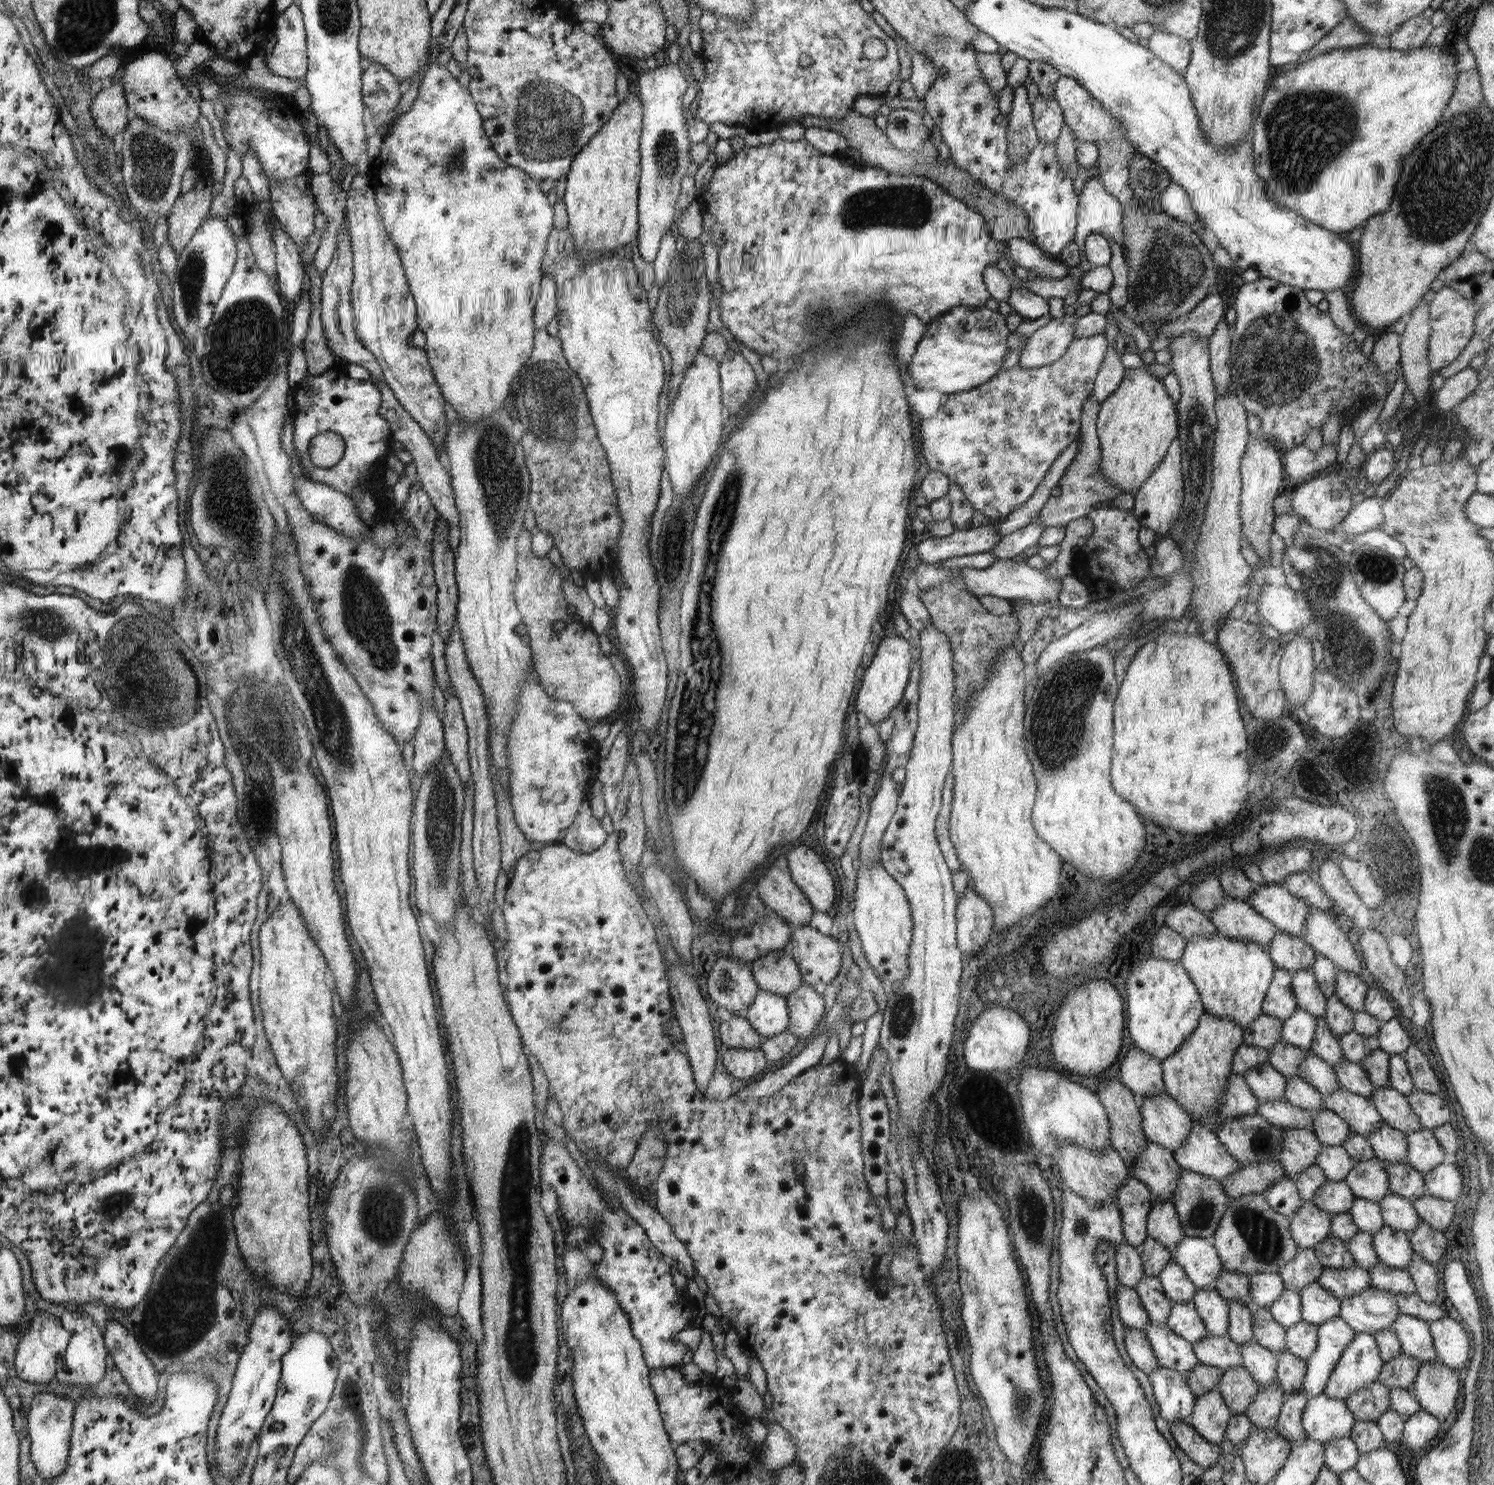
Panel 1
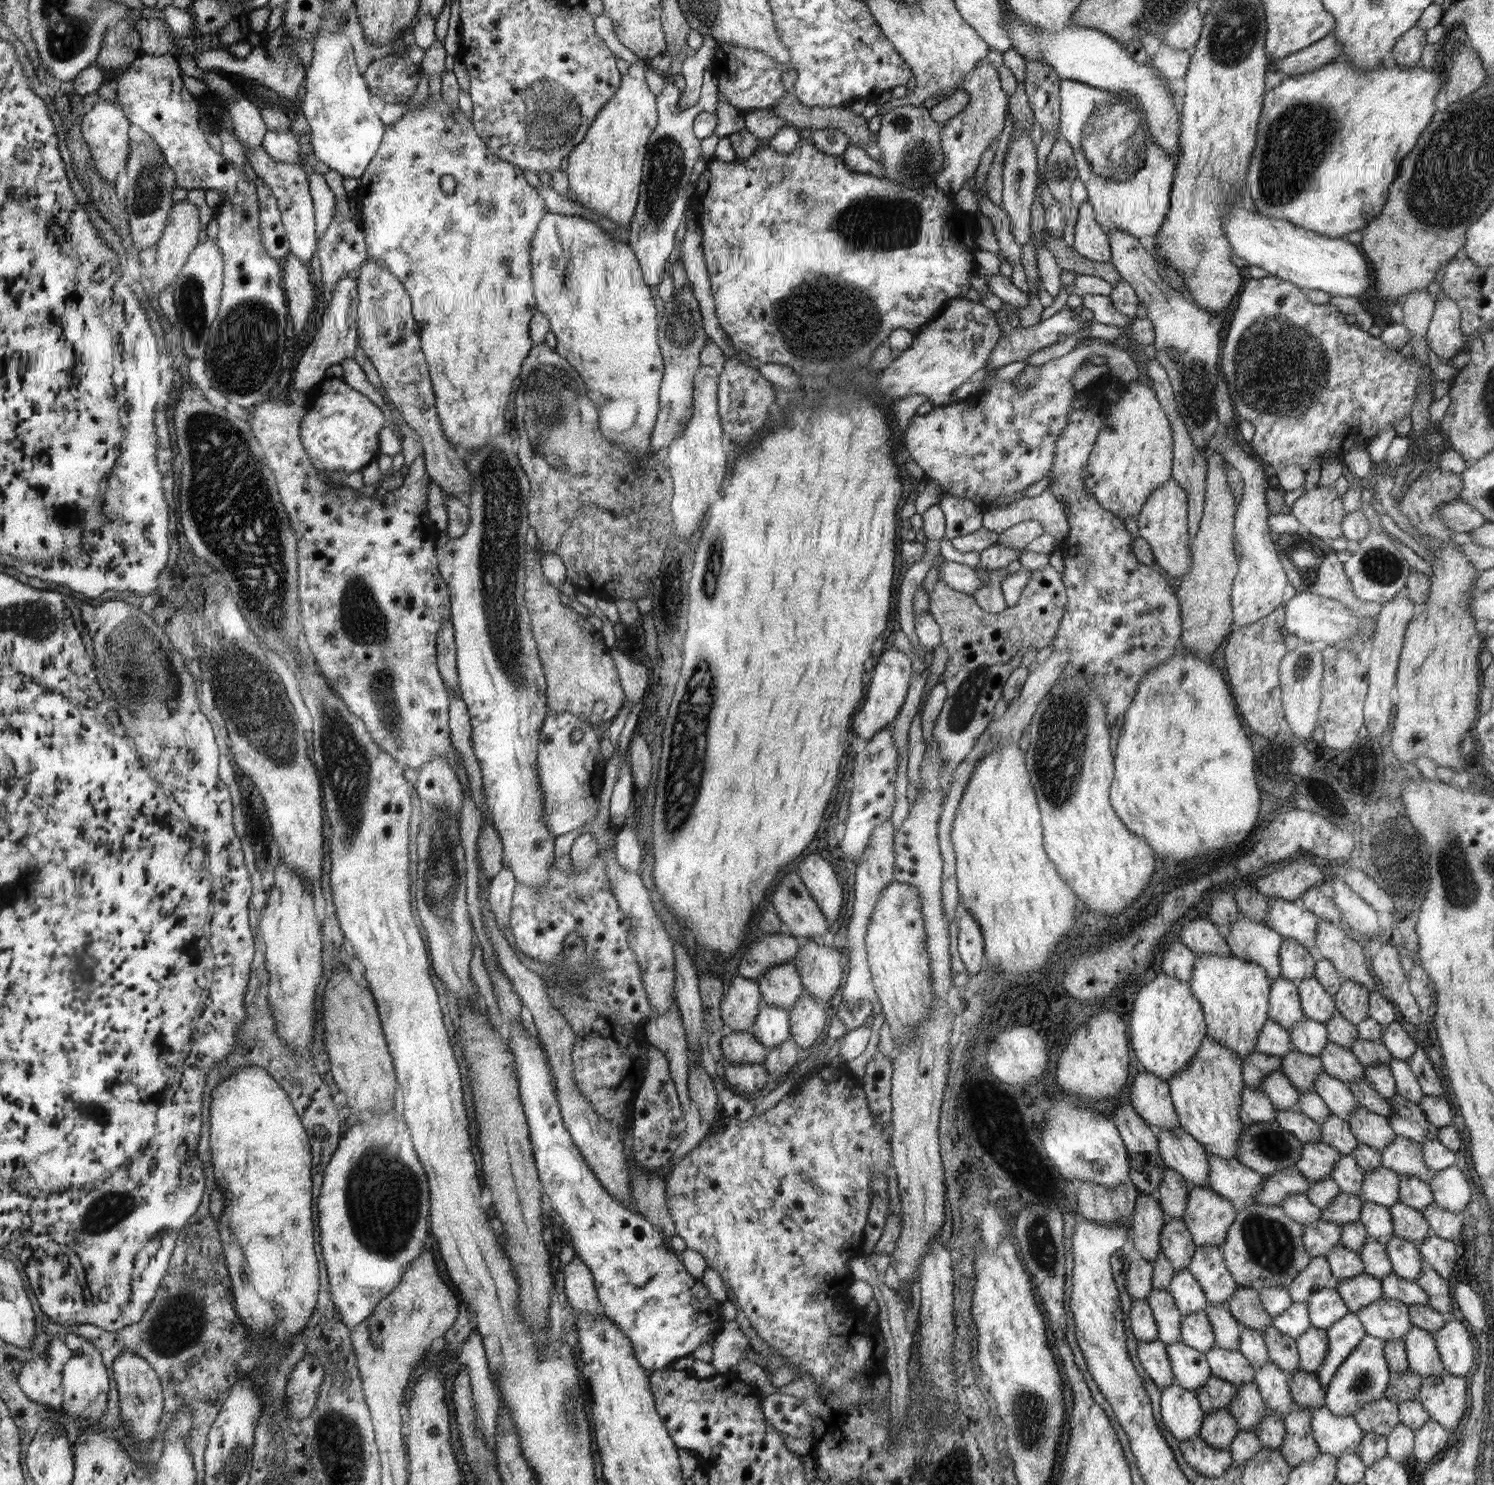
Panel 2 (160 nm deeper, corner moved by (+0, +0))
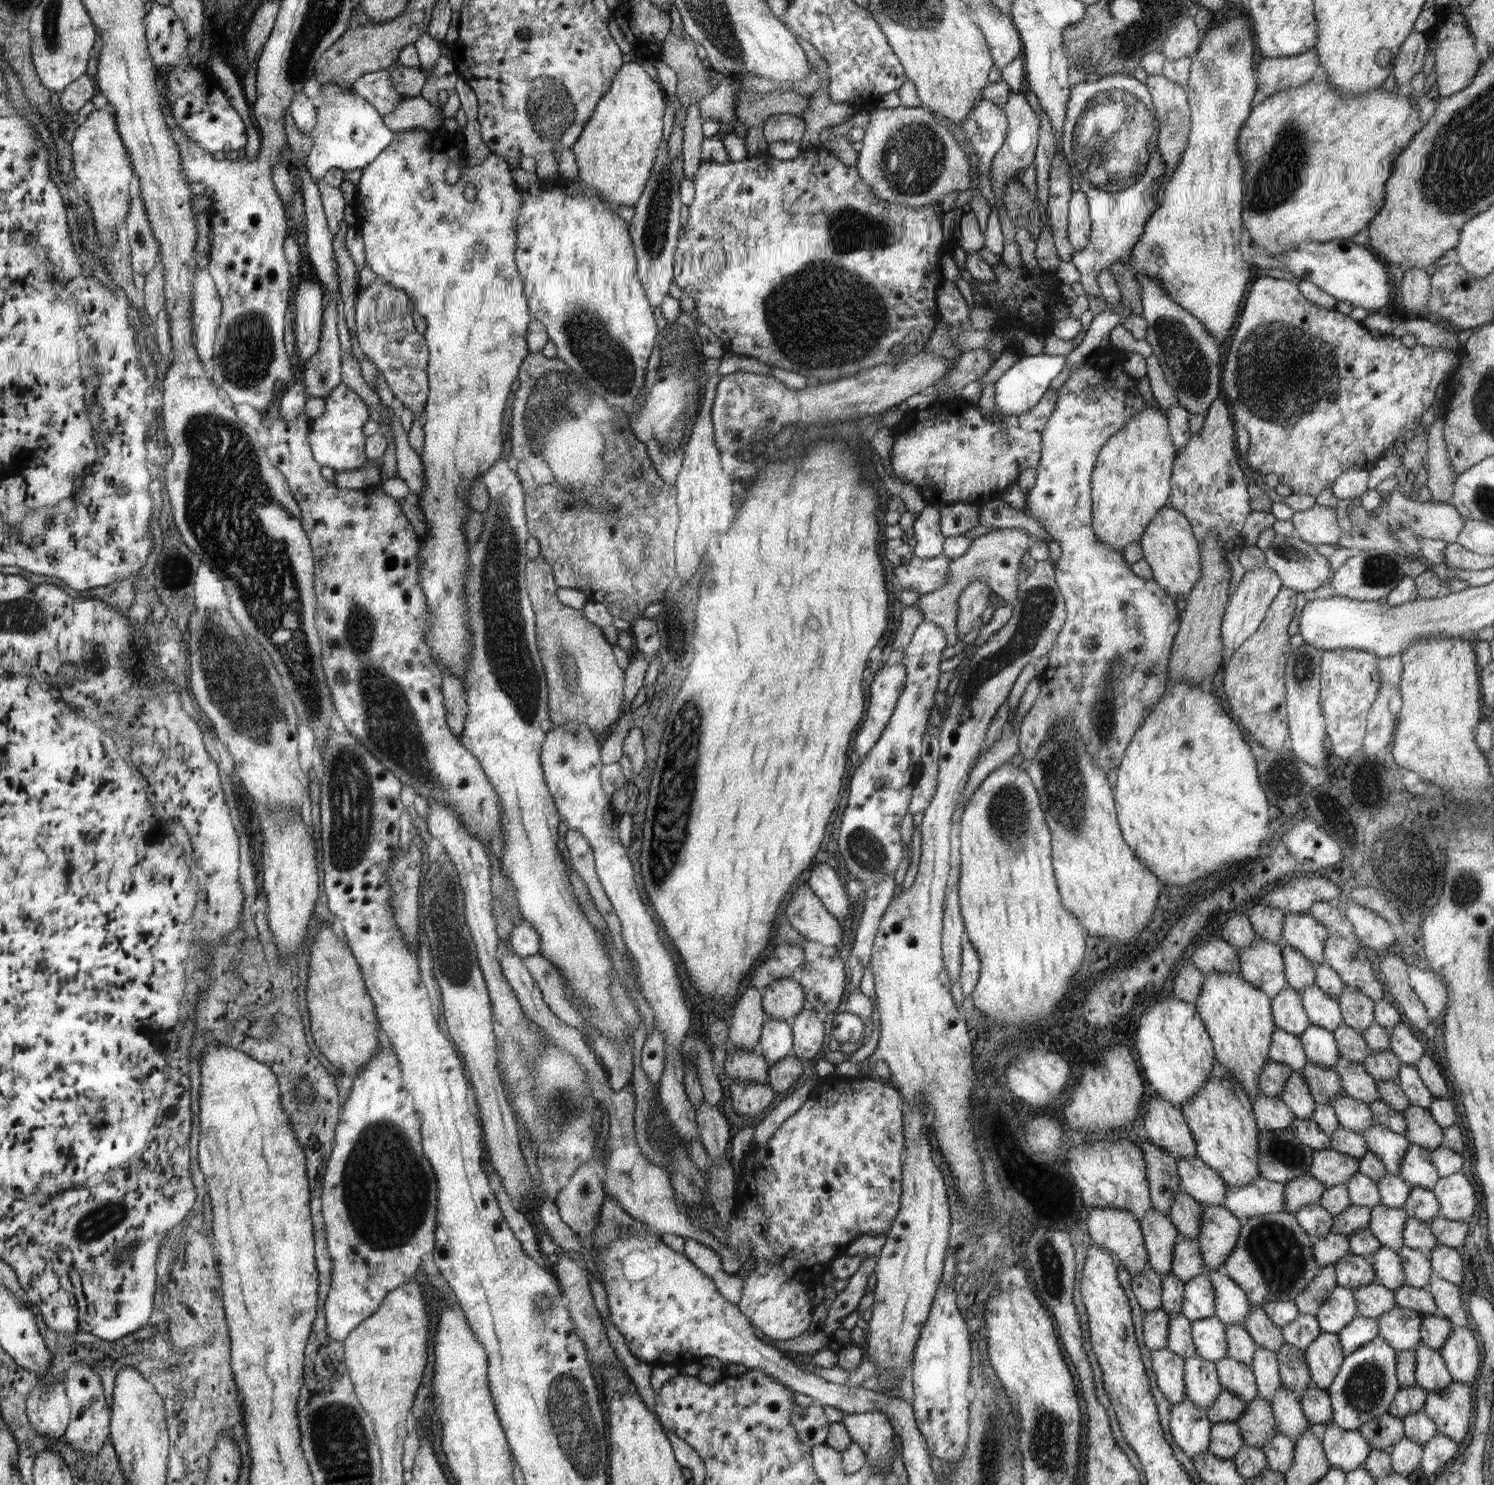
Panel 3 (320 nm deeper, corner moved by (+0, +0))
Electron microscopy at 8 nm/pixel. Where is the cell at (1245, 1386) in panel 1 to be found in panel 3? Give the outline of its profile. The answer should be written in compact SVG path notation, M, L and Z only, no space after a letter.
M1256 1396L1254 1401L1247 1404L1243 1415L1237 1420L1237 1426L1246 1445L1264 1448L1276 1433L1271 1405Z

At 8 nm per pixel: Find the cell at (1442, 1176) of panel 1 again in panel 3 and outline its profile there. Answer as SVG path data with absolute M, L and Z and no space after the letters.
M1463 1172L1438 1178L1432 1191L1440 1203L1442 1217L1469 1222L1475 1214L1476 1190Z

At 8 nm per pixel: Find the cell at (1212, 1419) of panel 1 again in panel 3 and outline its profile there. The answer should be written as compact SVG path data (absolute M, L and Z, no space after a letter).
M1214 1423L1210 1431L1209 1451L1223 1459L1233 1459L1245 1445L1237 1423Z

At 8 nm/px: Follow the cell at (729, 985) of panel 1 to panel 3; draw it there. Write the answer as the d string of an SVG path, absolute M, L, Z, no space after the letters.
M751 986L734 1005L728 1032L735 1048L745 1048L750 1052L758 1050L767 1019L766 1010L762 1010L762 1002L763 996L760 996L760 990Z

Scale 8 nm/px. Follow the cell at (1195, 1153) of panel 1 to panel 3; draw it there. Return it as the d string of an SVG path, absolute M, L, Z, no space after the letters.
M1261 1176L1244 1187L1226 1185L1226 1190L1227 1195L1223 1205L1241 1220L1285 1211L1283 1183L1271 1182Z

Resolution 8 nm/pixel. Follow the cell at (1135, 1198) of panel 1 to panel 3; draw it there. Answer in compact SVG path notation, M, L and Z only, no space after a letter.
M1149 1210L1140 1222L1149 1266L1159 1275L1171 1272L1175 1242L1179 1232L1168 1215Z

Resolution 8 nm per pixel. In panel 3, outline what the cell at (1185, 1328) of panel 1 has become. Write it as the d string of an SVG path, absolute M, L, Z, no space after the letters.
M1215 1316L1191 1321L1191 1333L1197 1354L1212 1363L1226 1359L1228 1341L1225 1324Z

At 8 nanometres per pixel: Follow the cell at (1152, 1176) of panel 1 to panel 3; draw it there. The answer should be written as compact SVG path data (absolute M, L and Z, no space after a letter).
M1180 1190L1175 1196L1168 1218L1180 1235L1197 1241L1200 1234L1203 1207L1192 1196L1186 1194L1184 1190Z

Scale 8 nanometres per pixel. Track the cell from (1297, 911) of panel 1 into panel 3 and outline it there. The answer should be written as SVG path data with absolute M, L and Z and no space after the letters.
M1284 914L1283 944L1292 946L1313 965L1324 962L1324 941L1330 930L1318 923L1310 914Z

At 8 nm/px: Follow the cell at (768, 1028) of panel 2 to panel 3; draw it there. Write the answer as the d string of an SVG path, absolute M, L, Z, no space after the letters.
M770 1019L766 1020L763 1026L758 1050L769 1064L787 1058L792 1050L792 1031L794 1030L790 1030L788 1023Z

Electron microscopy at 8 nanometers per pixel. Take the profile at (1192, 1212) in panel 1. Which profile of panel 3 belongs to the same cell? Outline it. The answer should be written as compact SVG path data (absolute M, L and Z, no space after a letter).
M1204 1204L1197 1243L1207 1270L1224 1268L1238 1242L1242 1221L1224 1205Z

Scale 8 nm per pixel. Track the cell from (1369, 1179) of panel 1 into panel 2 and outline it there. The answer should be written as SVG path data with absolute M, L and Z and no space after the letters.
M1384 1166L1366 1171L1360 1189L1362 1199L1383 1207L1391 1207L1399 1201L1399 1177L1399 1174Z

